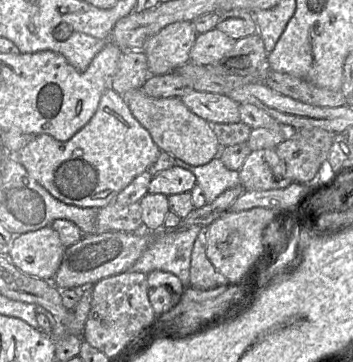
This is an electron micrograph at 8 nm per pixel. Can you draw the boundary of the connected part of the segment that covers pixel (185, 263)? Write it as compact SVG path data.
M203 226L189 229L162 229L148 234L148 248L128 270L149 274L154 270L176 275L190 288L191 255L195 240Z

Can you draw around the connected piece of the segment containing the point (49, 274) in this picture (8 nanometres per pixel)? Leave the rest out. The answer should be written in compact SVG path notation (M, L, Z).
M51 226L14 235L8 253L10 261L22 272L51 281L57 273L65 249Z

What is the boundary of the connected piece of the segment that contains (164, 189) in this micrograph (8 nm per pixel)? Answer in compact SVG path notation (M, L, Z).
M173 166L153 176L148 192L171 196L184 192L191 192L197 184L195 175L179 166Z

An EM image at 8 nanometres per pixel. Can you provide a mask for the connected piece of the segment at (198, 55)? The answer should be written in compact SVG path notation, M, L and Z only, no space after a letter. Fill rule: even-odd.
M214 28L197 34L190 50L190 61L200 65L217 65L232 50L236 40Z

